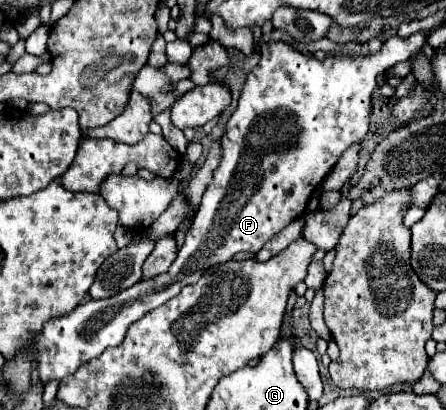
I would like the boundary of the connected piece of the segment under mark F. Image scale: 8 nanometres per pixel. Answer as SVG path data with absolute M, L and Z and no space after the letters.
M426 33L410 35L408 39L390 37L384 39L384 45L378 53L366 53L364 57L324 57L316 59L312 55L298 53L286 43L268 41L264 43L260 63L250 71L238 107L226 123L226 133L220 139L222 157L218 167L212 173L212 183L202 195L200 207L194 215L194 221L186 233L184 245L164 275L156 275L154 279L140 279L140 283L128 287L128 291L120 291L120 295L78 305L68 315L60 315L50 319L42 333L36 335L36 365L40 371L40 379L46 383L50 379L64 379L72 375L86 361L100 357L104 349L118 347L124 341L126 329L136 319L144 317L148 311L164 305L172 299L182 287L196 283L206 269L216 263L230 261L240 251L258 253L266 241L270 241L276 233L280 233L290 221L300 217L306 211L310 195L322 183L322 179L336 165L340 155L356 141L362 141L370 127L370 97L378 85L378 75L386 69L394 67L400 61L410 59L418 49L422 49Z

